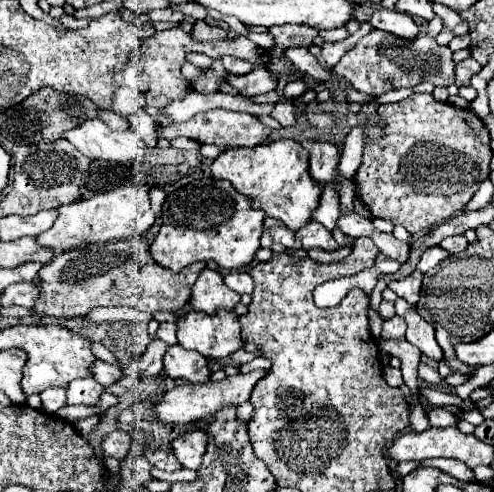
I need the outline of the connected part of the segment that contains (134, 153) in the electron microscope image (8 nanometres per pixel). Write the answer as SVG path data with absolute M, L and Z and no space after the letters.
M88 119L88 123L70 129L64 137L88 159L126 163L142 159L146 151L144 141L134 131L112 131L100 119Z

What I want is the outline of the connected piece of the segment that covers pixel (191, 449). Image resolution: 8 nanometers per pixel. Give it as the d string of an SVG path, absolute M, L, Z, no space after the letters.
M192 429L178 435L172 441L172 451L186 469L198 469L198 463L202 463L202 455L206 451L206 431Z

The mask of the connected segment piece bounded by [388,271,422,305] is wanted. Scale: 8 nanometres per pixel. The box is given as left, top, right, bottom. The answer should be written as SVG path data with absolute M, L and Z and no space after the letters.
M414 271L412 275L408 275L406 279L400 281L390 281L388 287L402 299L406 299L410 305L418 303L418 295L420 295L420 285L422 285L422 273Z

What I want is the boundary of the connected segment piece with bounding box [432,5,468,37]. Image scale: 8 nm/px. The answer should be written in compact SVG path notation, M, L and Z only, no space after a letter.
M438 5L438 7L432 7L434 9L434 13L442 19L442 23L444 23L444 27L448 27L454 35L466 35L468 33L468 27L466 27L466 21L456 13L456 11L450 11L448 7L442 7L442 5Z

